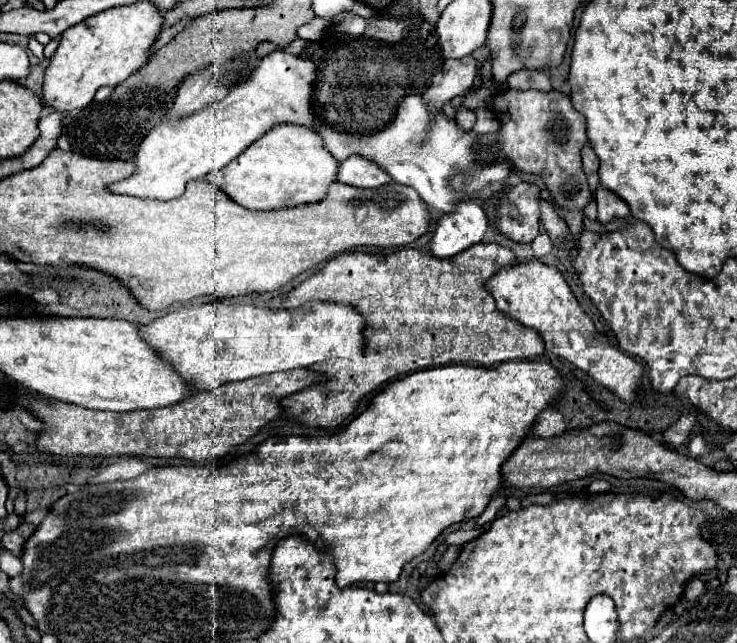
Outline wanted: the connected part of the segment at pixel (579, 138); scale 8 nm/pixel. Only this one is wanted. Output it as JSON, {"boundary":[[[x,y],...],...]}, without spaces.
{"boundary":[[[507,89],[505,93],[501,93],[495,103],[493,103],[493,113],[497,115],[497,119],[503,123],[503,129],[497,133],[497,141],[495,145],[489,149],[493,153],[493,159],[507,159],[515,173],[527,173],[527,175],[539,175],[543,177],[547,189],[551,191],[551,197],[555,199],[557,207],[563,209],[577,209],[583,211],[589,201],[591,201],[591,191],[587,187],[587,179],[585,173],[581,169],[581,147],[587,141],[585,135],[585,119],[581,117],[581,113],[577,113],[571,105],[571,99],[563,93],[551,91],[551,93],[539,93],[539,91],[513,91]]]}

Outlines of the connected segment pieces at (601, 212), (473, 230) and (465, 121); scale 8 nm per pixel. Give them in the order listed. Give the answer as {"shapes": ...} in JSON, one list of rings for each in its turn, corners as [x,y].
{"shapes":[[[[603,185],[597,187],[595,199],[597,199],[597,205],[599,205],[597,215],[599,215],[601,223],[607,223],[611,219],[623,219],[623,217],[629,215],[627,203],[621,197],[617,197],[613,191],[605,189]]],[[[473,201],[461,203],[455,213],[449,213],[437,221],[431,239],[431,253],[441,259],[453,257],[479,243],[487,229],[489,221],[485,211]]],[[[459,107],[457,109],[457,123],[463,127],[463,129],[471,129],[473,125],[475,125],[475,119],[477,119],[477,115],[475,115],[475,111],[471,111],[471,109],[467,109],[467,107]]]]}

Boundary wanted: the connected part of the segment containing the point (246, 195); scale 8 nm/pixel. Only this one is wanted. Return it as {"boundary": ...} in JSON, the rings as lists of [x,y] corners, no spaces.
{"boundary":[[[279,125],[255,141],[255,145],[249,145],[235,161],[209,173],[205,179],[251,211],[273,211],[321,203],[329,185],[337,179],[337,165],[315,131],[299,125]]]}

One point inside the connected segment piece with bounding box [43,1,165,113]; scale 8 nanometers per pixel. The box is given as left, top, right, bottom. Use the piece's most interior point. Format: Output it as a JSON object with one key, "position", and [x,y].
{"position":[104,49]}

